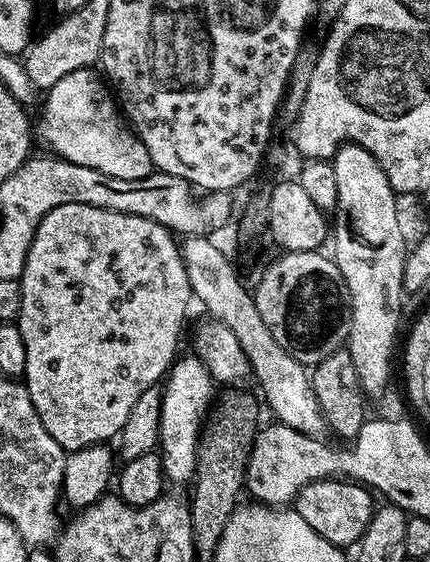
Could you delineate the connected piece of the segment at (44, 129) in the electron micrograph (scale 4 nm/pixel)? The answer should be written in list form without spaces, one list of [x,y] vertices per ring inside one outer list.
[[[91,68],[70,71],[70,75],[58,79],[54,87],[46,90],[45,97],[48,98],[40,113],[39,140],[41,137],[55,156],[78,163],[78,167],[94,167],[94,171],[102,171],[102,175],[114,175],[114,179],[123,181],[146,179],[146,175],[154,172],[150,151],[146,151],[122,116],[118,102],[101,74],[92,72],[96,71]]]

